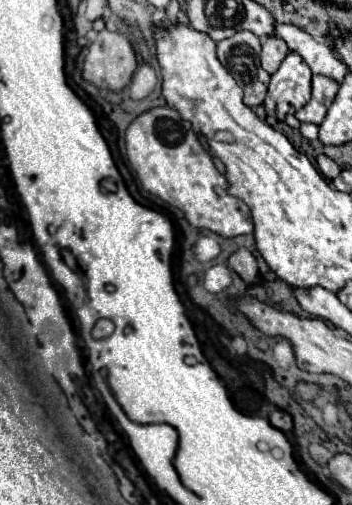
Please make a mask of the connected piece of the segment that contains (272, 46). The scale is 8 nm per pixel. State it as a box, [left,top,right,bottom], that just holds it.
[261,35,289,73]

